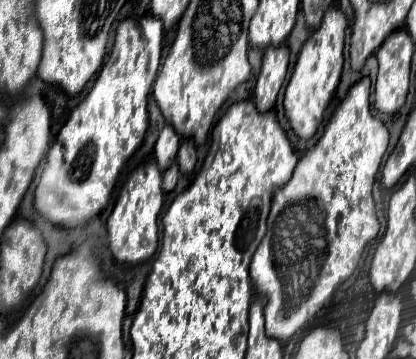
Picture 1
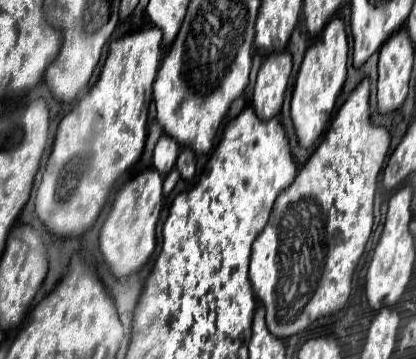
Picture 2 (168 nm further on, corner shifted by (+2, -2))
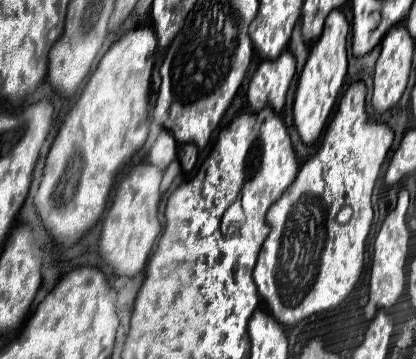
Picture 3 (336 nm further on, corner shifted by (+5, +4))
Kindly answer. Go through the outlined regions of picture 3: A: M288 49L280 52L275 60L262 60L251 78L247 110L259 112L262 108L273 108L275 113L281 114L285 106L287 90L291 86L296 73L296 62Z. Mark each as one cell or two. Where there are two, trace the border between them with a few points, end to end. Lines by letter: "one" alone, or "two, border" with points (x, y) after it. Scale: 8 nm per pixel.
A: one

